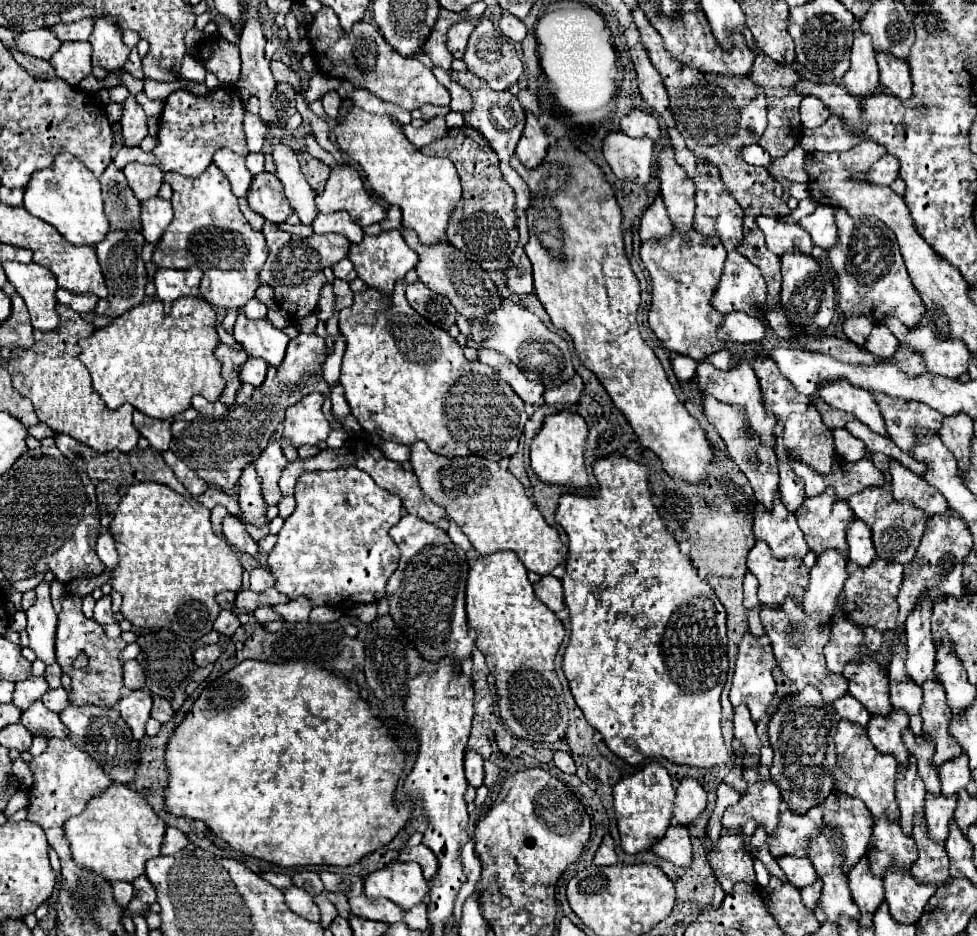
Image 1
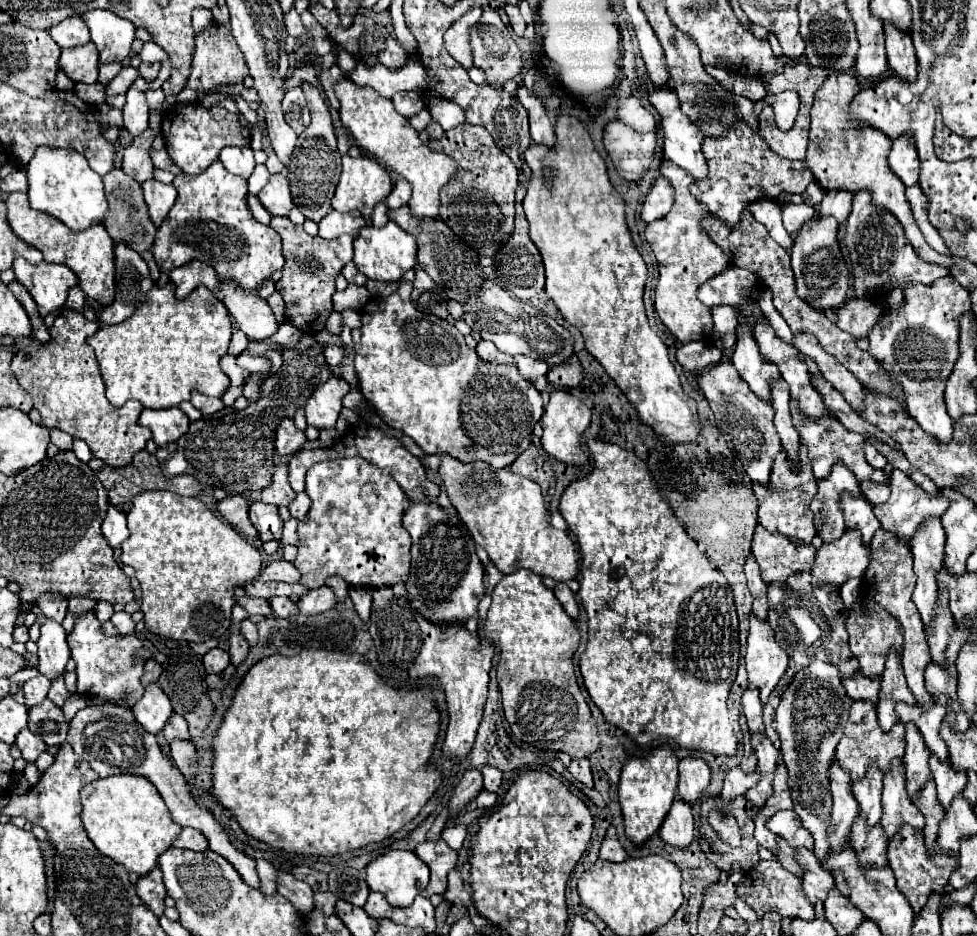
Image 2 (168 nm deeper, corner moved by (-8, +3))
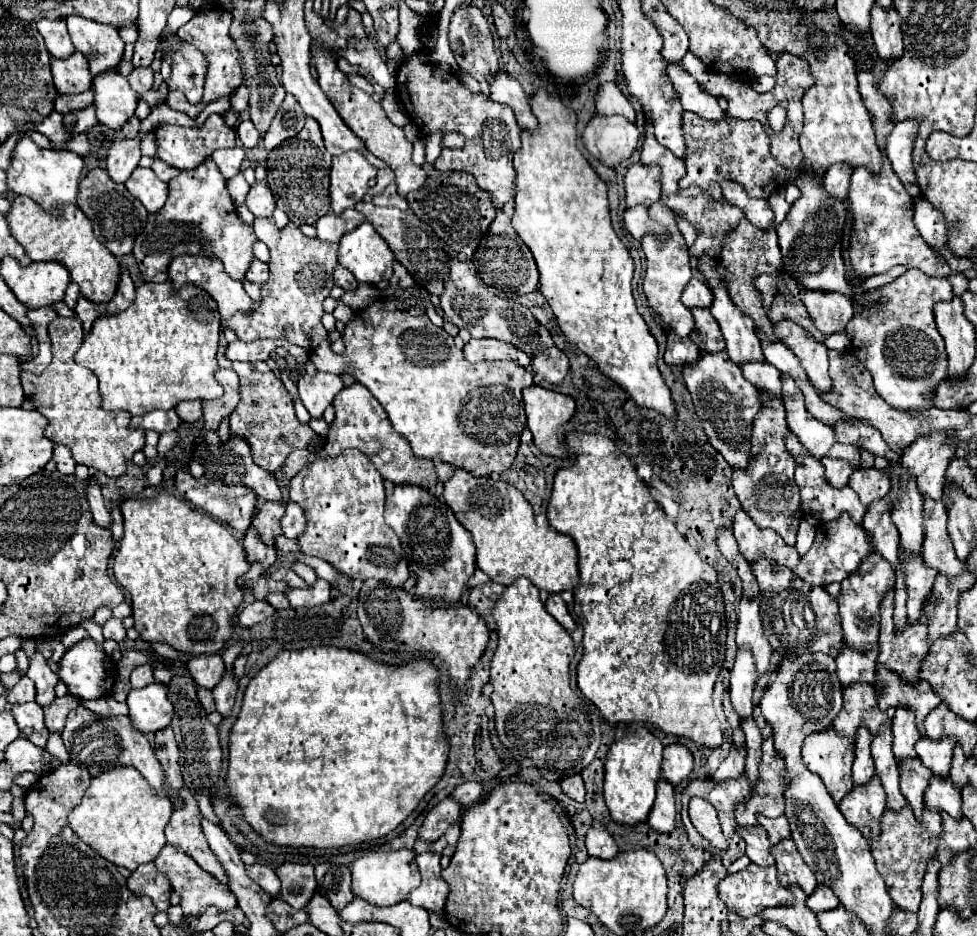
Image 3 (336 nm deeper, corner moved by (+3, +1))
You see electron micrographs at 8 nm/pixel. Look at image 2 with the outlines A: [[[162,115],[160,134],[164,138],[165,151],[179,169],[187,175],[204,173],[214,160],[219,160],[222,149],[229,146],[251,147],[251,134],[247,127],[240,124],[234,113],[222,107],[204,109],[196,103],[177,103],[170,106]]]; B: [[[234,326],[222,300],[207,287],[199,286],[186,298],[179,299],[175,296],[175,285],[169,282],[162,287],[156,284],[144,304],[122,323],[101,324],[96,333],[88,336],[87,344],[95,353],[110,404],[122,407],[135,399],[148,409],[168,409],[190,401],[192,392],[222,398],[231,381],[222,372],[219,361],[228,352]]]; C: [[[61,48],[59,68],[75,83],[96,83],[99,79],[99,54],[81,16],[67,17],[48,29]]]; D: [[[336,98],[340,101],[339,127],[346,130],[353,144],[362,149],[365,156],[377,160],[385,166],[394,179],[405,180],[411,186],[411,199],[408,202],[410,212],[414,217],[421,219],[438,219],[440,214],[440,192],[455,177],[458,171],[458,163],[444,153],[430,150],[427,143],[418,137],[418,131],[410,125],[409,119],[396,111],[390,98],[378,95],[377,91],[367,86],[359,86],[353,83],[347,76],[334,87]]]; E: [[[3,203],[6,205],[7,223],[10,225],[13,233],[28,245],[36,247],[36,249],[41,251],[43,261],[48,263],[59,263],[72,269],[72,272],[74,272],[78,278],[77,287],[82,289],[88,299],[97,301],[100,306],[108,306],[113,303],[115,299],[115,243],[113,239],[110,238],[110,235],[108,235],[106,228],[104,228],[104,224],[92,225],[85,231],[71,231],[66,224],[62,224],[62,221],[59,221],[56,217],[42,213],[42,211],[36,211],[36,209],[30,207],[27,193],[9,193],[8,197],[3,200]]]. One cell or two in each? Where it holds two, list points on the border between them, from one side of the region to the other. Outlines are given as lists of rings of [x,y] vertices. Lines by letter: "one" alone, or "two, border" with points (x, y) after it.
A: one
B: one
C: two, border (90, 41), (84, 44), (61, 48)
D: one
E: one

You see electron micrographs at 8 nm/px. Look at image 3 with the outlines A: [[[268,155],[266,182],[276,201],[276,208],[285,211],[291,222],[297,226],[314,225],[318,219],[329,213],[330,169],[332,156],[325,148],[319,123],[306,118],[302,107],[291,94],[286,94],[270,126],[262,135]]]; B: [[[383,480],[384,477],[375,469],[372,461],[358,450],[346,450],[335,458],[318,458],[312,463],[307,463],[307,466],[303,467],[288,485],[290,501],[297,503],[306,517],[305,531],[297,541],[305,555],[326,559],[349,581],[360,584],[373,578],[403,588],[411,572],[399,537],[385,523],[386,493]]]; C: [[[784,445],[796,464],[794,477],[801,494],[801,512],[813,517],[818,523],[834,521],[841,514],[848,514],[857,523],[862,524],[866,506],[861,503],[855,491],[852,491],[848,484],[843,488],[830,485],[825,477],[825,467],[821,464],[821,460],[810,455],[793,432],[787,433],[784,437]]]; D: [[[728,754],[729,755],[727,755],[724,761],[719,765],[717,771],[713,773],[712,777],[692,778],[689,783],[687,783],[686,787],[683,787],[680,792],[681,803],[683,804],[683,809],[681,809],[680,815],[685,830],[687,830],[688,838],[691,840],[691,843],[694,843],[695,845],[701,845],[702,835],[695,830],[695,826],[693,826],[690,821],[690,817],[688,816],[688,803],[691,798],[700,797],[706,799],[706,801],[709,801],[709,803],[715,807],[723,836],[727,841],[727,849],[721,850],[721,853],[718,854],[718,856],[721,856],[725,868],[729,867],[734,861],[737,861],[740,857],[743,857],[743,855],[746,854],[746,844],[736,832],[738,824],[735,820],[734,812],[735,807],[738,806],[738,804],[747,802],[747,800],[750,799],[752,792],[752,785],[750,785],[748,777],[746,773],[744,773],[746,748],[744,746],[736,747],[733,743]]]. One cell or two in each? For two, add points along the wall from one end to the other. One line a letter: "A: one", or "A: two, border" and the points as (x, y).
A: two, border (306, 118), (300, 130), (293, 137), (285, 139), (268, 152)
B: one
C: one
D: two, border (743, 771), (737, 777), (726, 778), (722, 781), (716, 781), (712, 777)

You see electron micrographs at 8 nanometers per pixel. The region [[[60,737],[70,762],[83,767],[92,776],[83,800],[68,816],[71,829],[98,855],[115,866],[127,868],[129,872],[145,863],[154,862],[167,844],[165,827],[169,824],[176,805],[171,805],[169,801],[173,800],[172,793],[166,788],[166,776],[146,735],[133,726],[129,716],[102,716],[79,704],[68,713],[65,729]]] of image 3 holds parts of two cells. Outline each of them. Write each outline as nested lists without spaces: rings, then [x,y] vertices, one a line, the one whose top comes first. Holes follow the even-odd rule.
[[[79,704],[76,709],[68,713],[65,729],[60,737],[69,754],[70,762],[86,769],[92,778],[116,767],[130,766],[137,769],[147,780],[153,792],[171,797],[172,793],[166,788],[166,776],[163,774],[154,748],[147,741],[146,735],[133,726],[129,716],[102,716]]]
[[[116,767],[91,779],[80,805],[68,816],[69,826],[98,855],[132,872],[145,863],[154,862],[167,844],[165,827],[176,808],[169,800],[173,799],[153,792],[137,769]]]

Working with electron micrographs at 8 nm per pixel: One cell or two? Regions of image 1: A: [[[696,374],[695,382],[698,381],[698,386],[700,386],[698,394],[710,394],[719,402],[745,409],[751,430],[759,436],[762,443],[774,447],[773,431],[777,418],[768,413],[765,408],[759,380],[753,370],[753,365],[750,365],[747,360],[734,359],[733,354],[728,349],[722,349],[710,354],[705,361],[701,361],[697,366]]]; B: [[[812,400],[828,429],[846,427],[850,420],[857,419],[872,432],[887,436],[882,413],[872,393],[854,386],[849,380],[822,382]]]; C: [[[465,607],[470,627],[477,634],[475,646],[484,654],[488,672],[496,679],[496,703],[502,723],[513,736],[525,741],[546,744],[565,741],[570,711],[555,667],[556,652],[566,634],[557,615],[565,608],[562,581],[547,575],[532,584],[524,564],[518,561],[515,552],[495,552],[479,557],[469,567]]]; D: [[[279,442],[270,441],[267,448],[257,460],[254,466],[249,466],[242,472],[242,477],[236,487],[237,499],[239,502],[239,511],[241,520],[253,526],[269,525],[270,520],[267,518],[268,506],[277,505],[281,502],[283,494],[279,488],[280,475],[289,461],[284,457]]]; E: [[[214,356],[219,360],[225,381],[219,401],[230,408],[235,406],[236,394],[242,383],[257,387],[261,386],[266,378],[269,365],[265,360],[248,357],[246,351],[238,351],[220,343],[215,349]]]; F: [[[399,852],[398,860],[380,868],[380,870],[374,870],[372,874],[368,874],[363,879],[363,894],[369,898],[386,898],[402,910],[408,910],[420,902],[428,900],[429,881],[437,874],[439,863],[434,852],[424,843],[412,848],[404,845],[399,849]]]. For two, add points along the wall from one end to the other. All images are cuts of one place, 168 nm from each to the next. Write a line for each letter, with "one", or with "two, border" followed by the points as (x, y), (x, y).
A: two, border (734, 359), (732, 365), (726, 369), (720, 369), (704, 361)
B: two, border (817, 395), (831, 407), (848, 411), (855, 418)
C: two, border (533, 584), (532, 589), (535, 595), (556, 613)
D: two, border (254, 466), (260, 484), (261, 497), (268, 505)
E: two, border (248, 357), (236, 370), (242, 382)
F: two, border (397, 860), (414, 861), (421, 868), (423, 877), (428, 881)

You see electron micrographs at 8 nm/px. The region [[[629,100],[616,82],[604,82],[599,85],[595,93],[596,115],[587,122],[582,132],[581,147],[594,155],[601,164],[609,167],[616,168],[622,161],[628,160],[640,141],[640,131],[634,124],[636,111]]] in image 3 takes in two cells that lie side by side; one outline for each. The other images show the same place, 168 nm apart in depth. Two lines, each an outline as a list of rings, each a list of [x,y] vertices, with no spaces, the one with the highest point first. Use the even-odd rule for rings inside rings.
[[[604,82],[599,85],[595,93],[596,114],[603,116],[621,115],[634,122],[636,111],[629,100],[629,97],[623,95],[616,82]]]
[[[596,114],[584,129],[581,147],[609,167],[616,168],[628,160],[640,141],[640,131],[634,122],[621,115]]]

